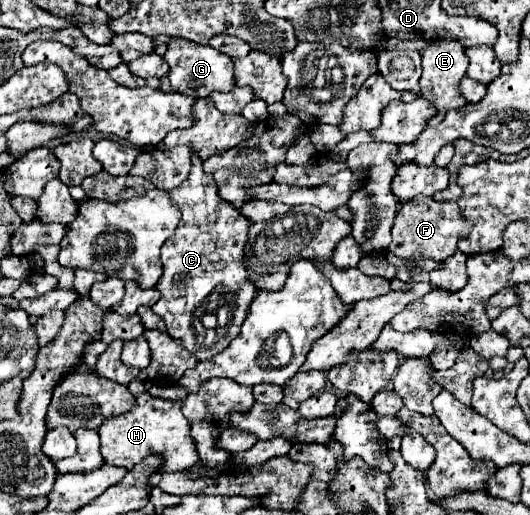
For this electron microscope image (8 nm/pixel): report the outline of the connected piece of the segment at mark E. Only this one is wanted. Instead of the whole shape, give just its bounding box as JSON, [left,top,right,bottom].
[421,37,467,125]

